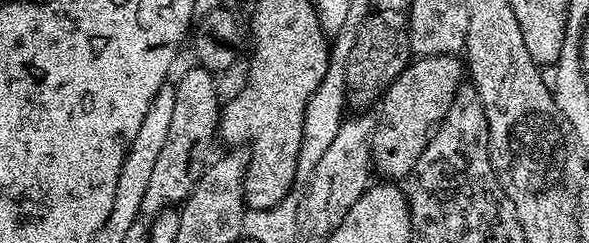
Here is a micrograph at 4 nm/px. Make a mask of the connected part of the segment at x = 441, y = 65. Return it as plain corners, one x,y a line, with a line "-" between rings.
455,55
446,57
420,57
408,63
397,79
383,93
377,102
379,114
374,114
373,128
371,130
371,164
383,179
403,179
414,167
421,151
427,146
429,134
433,129
433,122
446,115
451,101
455,98
455,92
460,89
459,60

